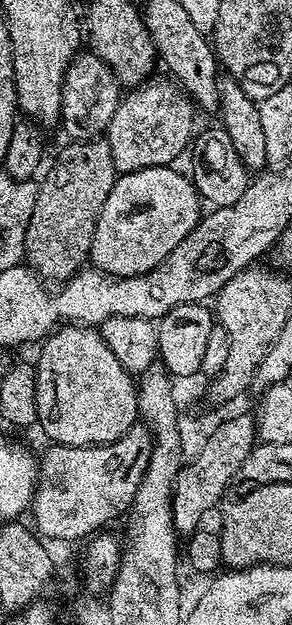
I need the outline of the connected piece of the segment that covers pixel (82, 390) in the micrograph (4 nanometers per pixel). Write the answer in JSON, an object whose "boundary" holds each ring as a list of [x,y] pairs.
{"boundary":[[[72,323],[62,324],[53,330],[48,337],[40,342],[41,354],[35,358],[37,366],[37,425],[50,438],[54,445],[70,445],[71,447],[87,447],[88,445],[106,445],[112,441],[117,441],[129,428],[138,424],[139,414],[137,412],[137,386],[134,374],[129,373],[115,355],[111,355],[111,349],[103,343],[100,332],[96,328],[88,325],[75,325]]]}

